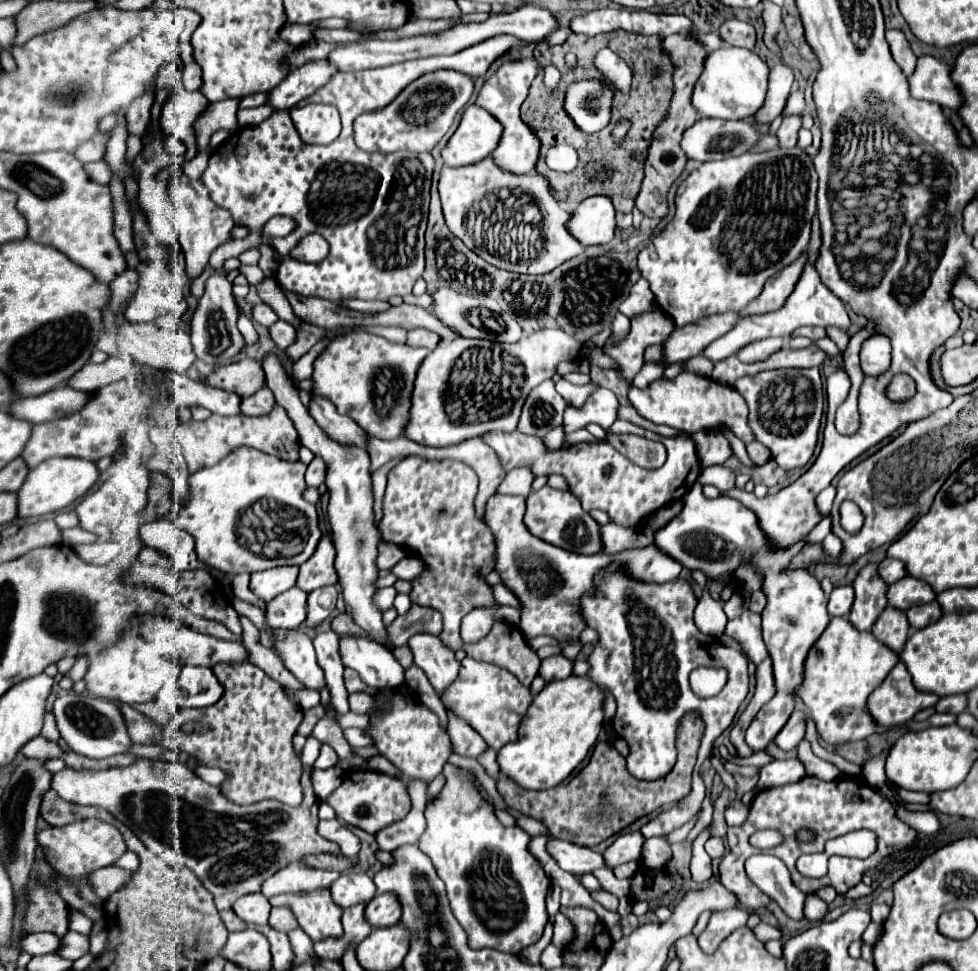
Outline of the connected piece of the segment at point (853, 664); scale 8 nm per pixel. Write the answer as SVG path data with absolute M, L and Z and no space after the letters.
M833 617L823 635L811 647L805 661L805 681L799 689L799 697L809 707L817 731L827 743L847 743L855 739L867 739L875 733L889 733L891 729L903 727L907 731L921 731L937 725L955 723L955 715L935 713L927 721L907 721L895 727L881 727L873 721L869 711L865 713L867 697L875 687L883 683L887 673L899 663L899 653L885 647L885 643L877 641L871 631L857 631L847 619Z

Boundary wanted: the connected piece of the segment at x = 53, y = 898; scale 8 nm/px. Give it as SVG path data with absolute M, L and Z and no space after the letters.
M37 887L31 893L31 905L25 917L25 933L49 931L59 937L67 933L67 915L69 907L59 893L49 891L47 887Z

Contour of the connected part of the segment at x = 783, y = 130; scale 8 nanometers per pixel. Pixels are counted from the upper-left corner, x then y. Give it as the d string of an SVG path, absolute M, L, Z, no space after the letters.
M787 115L777 129L779 147L795 147L797 145L797 133L801 129L801 115Z

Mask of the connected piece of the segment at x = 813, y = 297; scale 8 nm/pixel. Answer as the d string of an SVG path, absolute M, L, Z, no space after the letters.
M805 265L803 275L795 287L795 291L789 295L789 299L785 301L785 305L777 311L773 311L771 315L747 315L743 319L739 319L739 323L725 333L723 337L719 337L717 341L713 341L703 355L711 361L711 363L719 363L731 355L735 355L739 349L743 349L745 345L765 339L765 337L789 337L795 329L799 327L839 327L839 329L847 329L849 323L849 315L845 309L845 303L841 299L837 299L819 279L819 273L815 271L813 265Z

